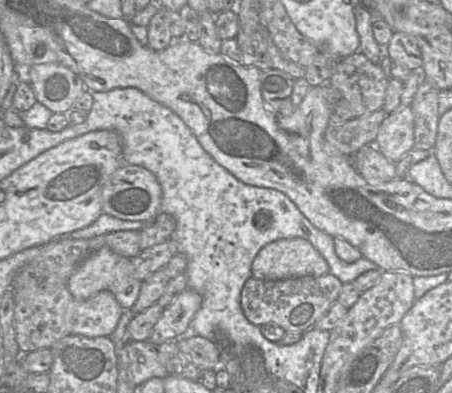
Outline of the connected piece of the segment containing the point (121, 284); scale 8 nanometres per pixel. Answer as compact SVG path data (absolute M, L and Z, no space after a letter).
M102 247L81 263L69 277L67 287L77 300L85 300L100 291L108 290L115 296L122 308L130 309L138 298L141 282L133 277L130 258L117 254L108 247Z

